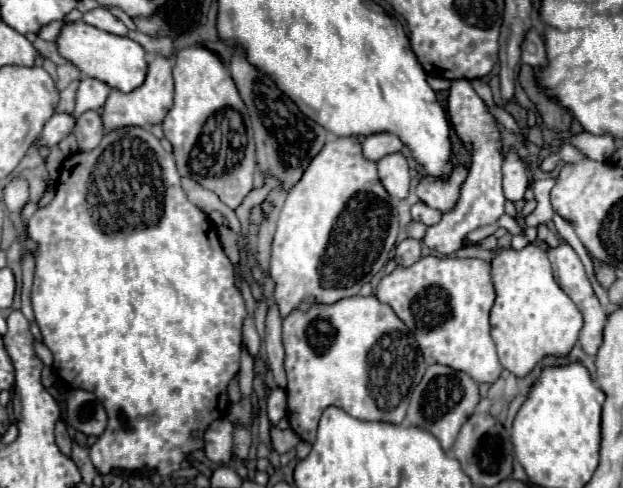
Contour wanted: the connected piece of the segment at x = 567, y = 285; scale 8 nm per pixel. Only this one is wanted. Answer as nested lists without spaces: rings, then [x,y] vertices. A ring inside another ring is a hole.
[[[560,243],[556,249],[550,249],[548,251],[548,259],[552,263],[552,271],[554,271],[554,279],[556,283],[562,287],[562,291],[574,301],[574,305],[580,309],[582,317],[584,317],[584,327],[580,331],[580,347],[588,353],[588,355],[596,355],[600,343],[602,343],[602,329],[604,329],[604,323],[606,323],[606,313],[598,301],[598,297],[594,295],[594,289],[584,273],[584,267],[580,263],[580,257],[574,253],[574,249],[568,245],[568,243]]]

